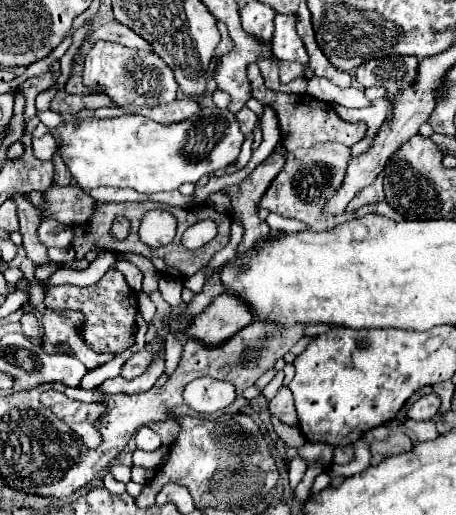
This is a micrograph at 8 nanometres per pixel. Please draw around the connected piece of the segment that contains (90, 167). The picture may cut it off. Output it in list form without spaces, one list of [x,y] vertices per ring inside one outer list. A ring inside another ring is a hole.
[[[206,107],[190,119],[170,125],[142,115],[88,119],[80,121],[78,127],[74,127],[76,115],[64,115],[64,119],[60,153],[70,175],[86,191],[94,187],[130,187],[140,193],[174,191],[182,183],[198,183],[200,177],[234,163],[242,147],[238,117],[218,107]]]

